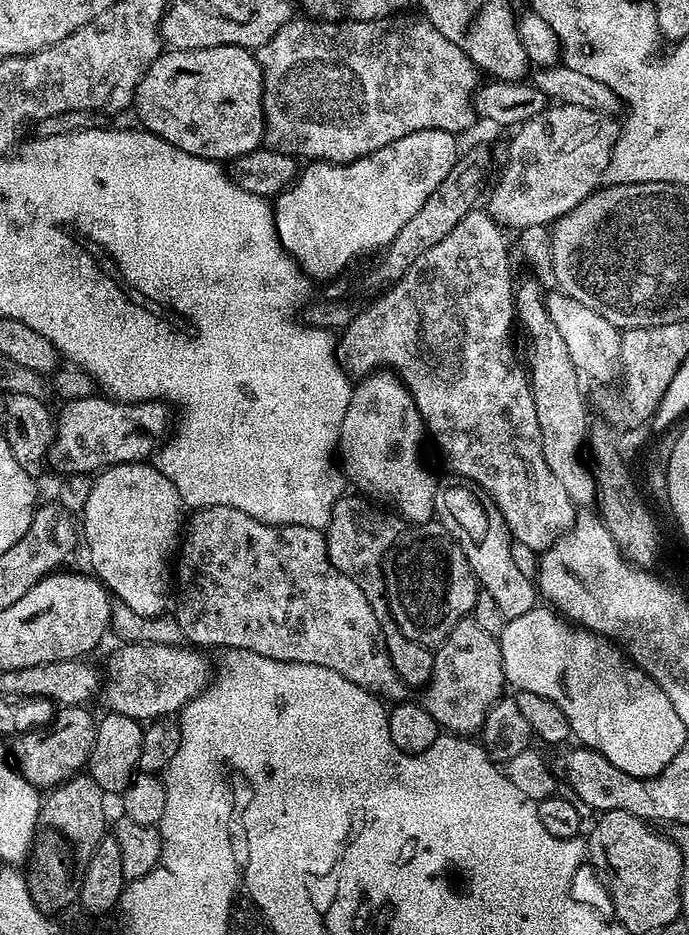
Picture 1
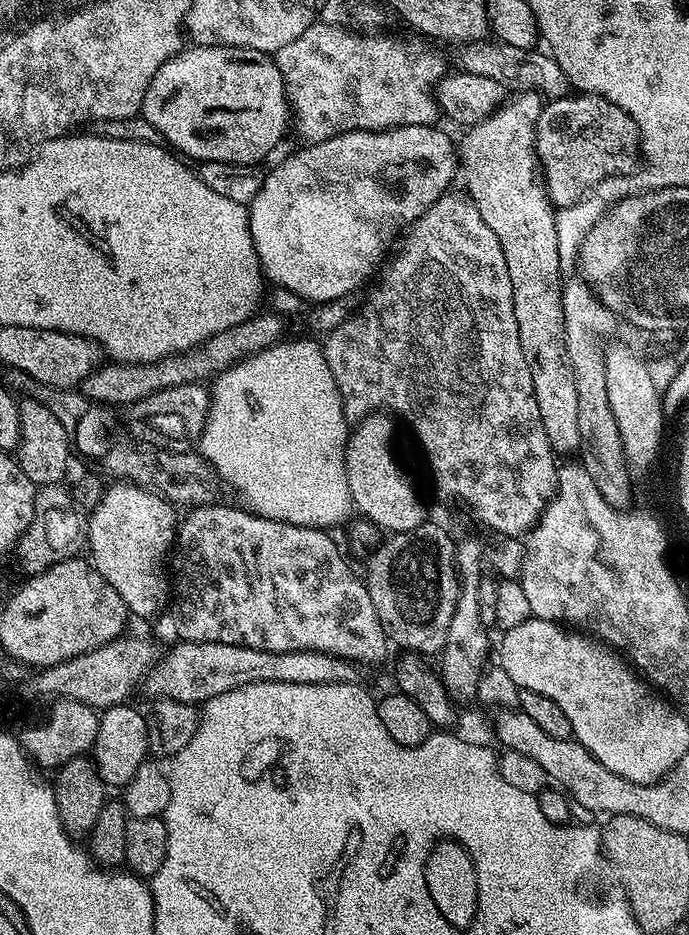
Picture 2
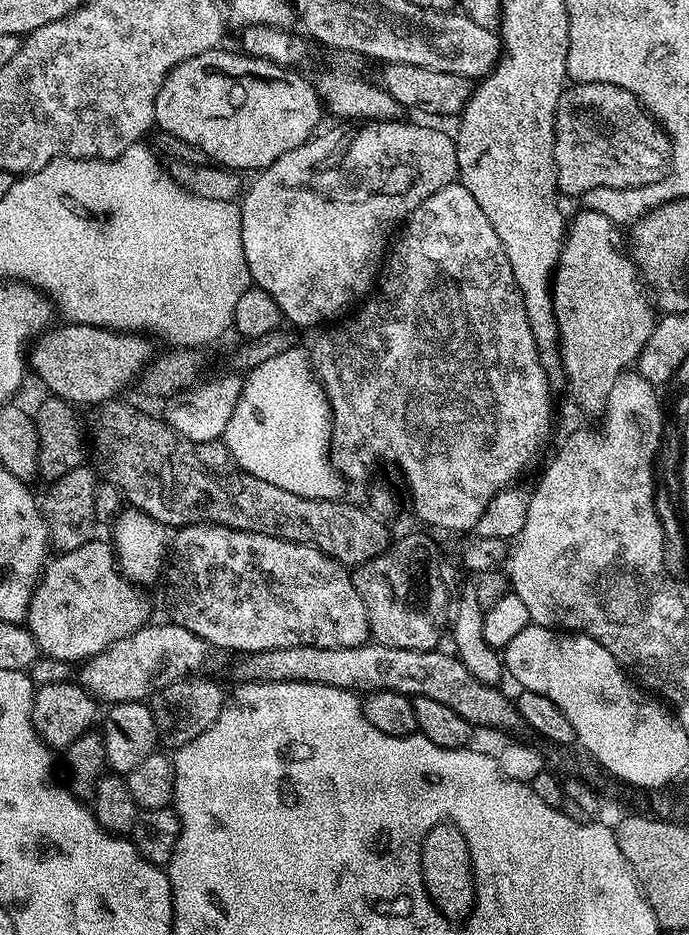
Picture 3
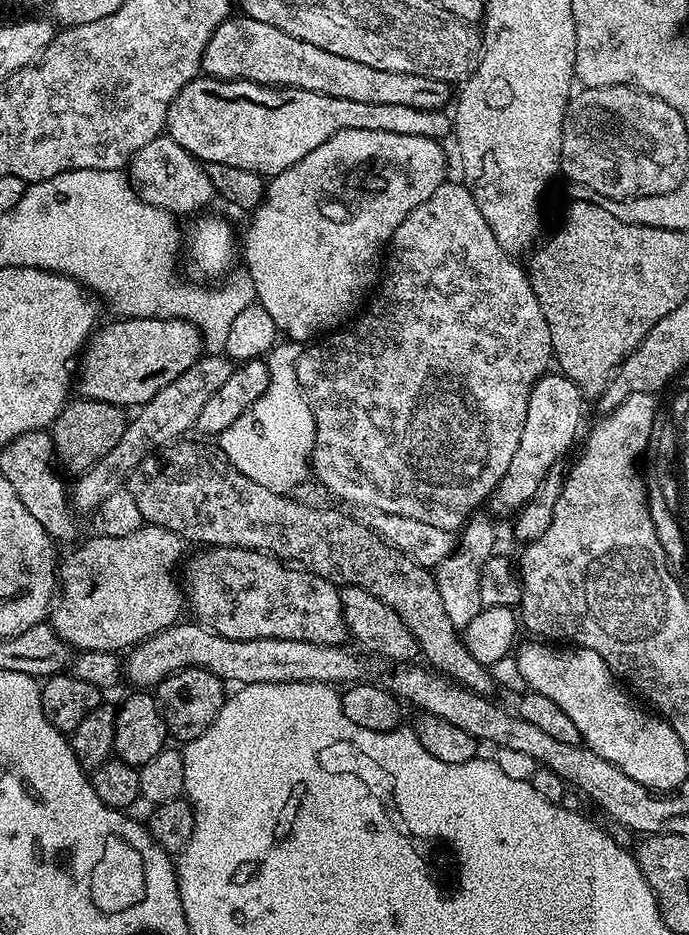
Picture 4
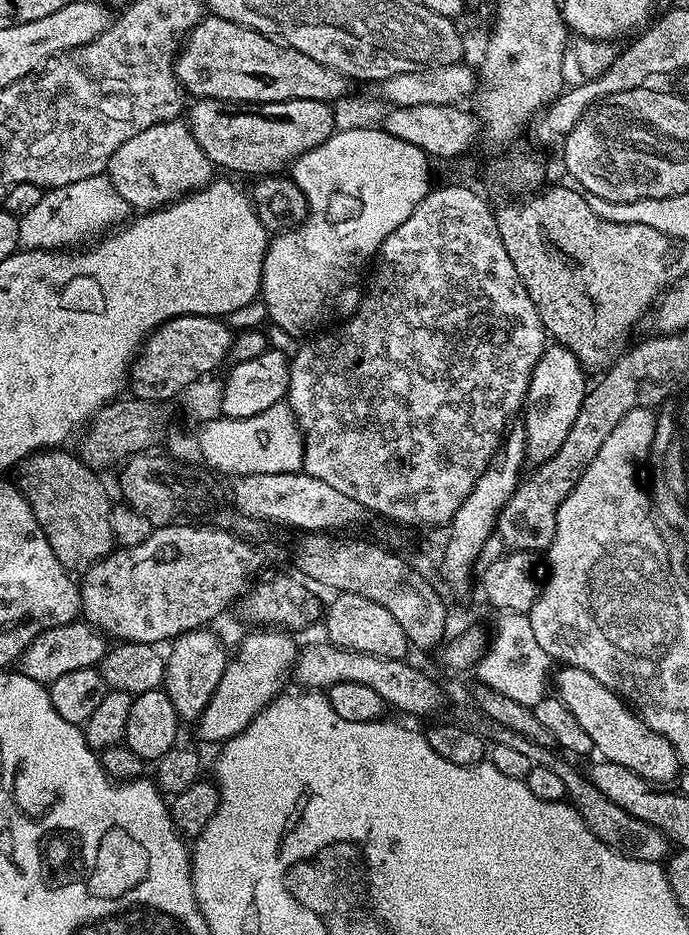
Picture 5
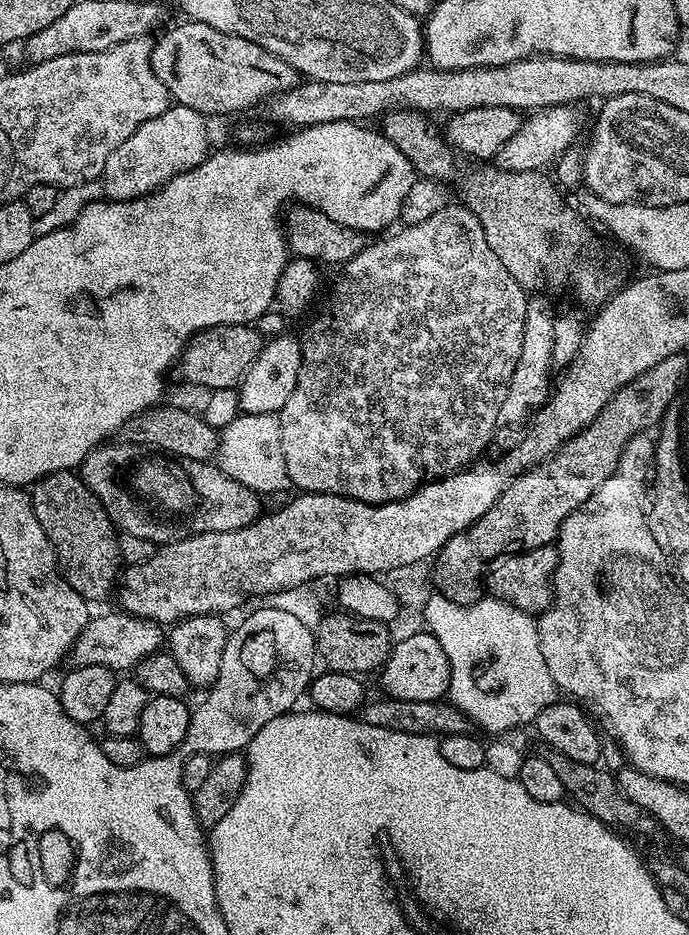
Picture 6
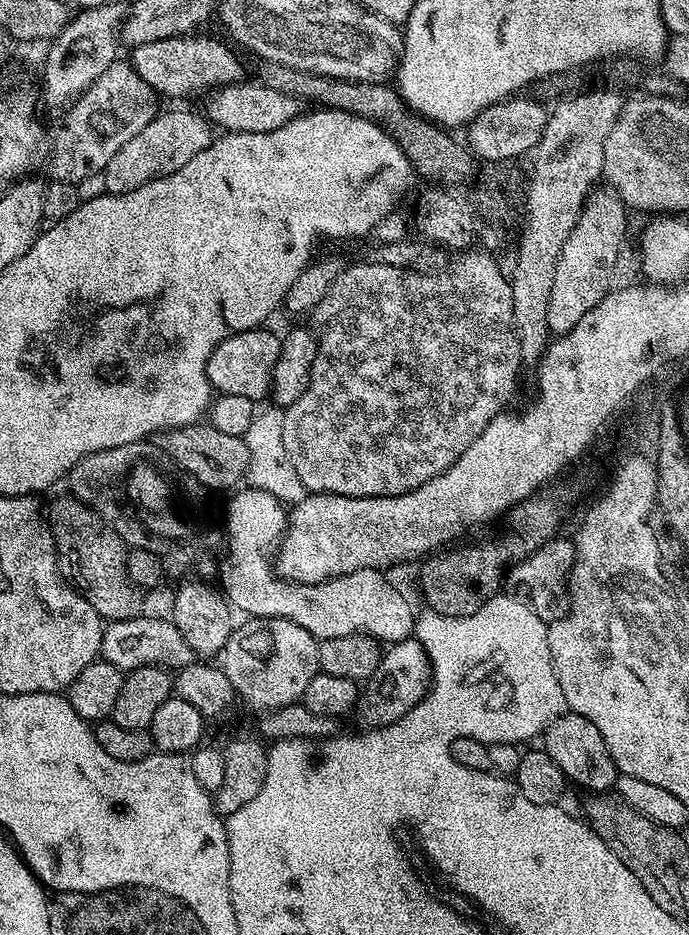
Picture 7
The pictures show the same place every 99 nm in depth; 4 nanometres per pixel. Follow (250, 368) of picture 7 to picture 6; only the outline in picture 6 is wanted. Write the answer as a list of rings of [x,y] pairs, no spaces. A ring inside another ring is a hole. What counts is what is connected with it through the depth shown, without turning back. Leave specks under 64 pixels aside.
[[[227,324],[207,328],[192,337],[178,361],[178,373],[188,384],[197,384],[205,390],[236,388],[241,378],[250,370],[254,358],[258,358],[262,347],[261,333],[251,324]]]

